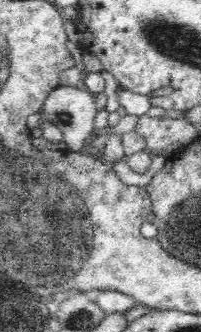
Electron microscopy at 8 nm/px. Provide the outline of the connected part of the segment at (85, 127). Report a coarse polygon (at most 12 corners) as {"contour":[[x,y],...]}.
{"contour":[[60,86],[43,102],[67,150],[86,151],[98,114],[84,87]]}

